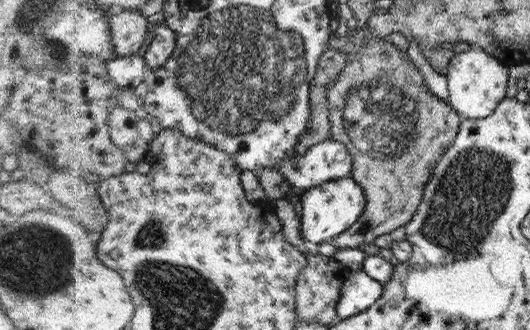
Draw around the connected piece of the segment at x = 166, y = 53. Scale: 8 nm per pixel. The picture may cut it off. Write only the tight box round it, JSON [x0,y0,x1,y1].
[144,22,178,72]

